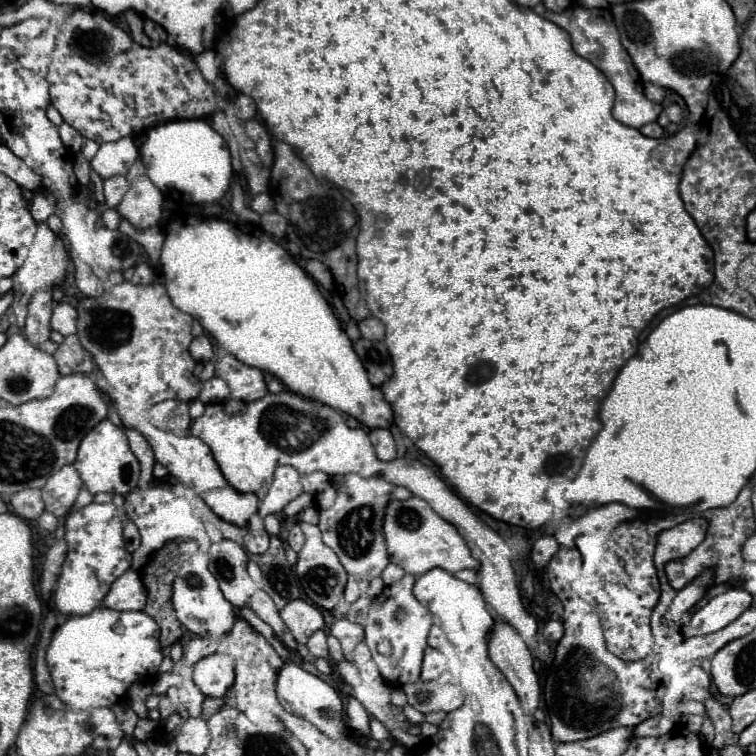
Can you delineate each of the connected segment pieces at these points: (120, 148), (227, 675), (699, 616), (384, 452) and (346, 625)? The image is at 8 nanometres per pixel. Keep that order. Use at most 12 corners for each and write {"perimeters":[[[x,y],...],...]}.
{"perimeters":[[[134,139],[102,143],[90,165],[102,179],[126,175]],[[214,653],[192,665],[206,697],[226,697],[234,685],[234,659]],[[748,591],[710,599],[682,629],[686,637],[716,633],[750,605]],[[388,429],[368,435],[380,461],[396,457],[396,443]],[[338,619],[330,627],[344,651],[352,661],[354,647],[364,641],[364,627]]]}

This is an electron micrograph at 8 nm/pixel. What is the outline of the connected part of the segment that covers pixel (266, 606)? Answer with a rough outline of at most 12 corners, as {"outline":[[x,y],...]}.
{"outline":[[258,591],[248,605],[262,621],[274,629],[288,649],[298,643],[286,629],[280,611],[266,591]]}

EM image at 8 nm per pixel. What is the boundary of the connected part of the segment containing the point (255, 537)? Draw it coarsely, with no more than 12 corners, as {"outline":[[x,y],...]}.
{"outline":[[252,531],[246,549],[254,555],[266,553],[268,533]]}

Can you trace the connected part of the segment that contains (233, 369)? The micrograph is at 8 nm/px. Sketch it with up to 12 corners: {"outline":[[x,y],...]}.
{"outline":[[228,353],[216,375],[234,399],[250,403],[268,393],[264,373]]}

